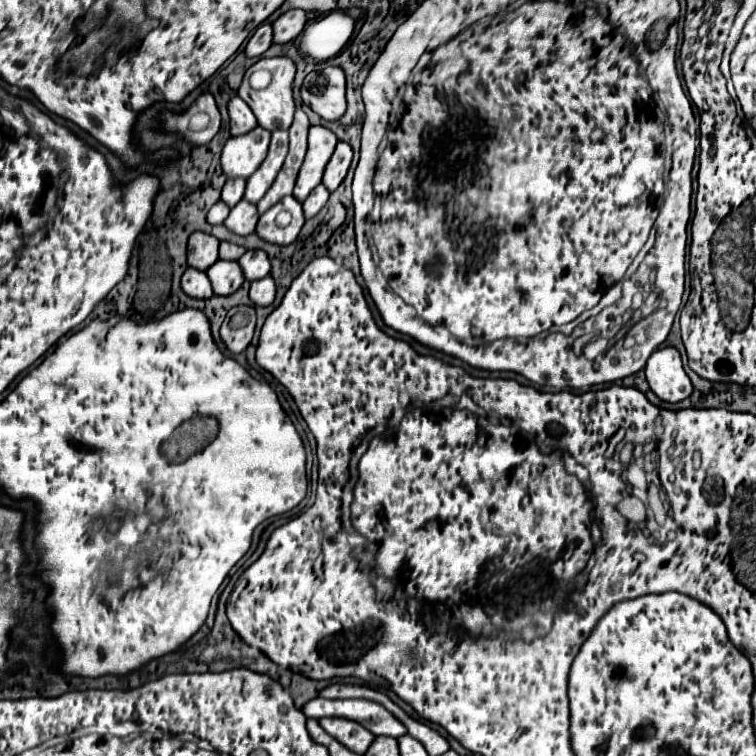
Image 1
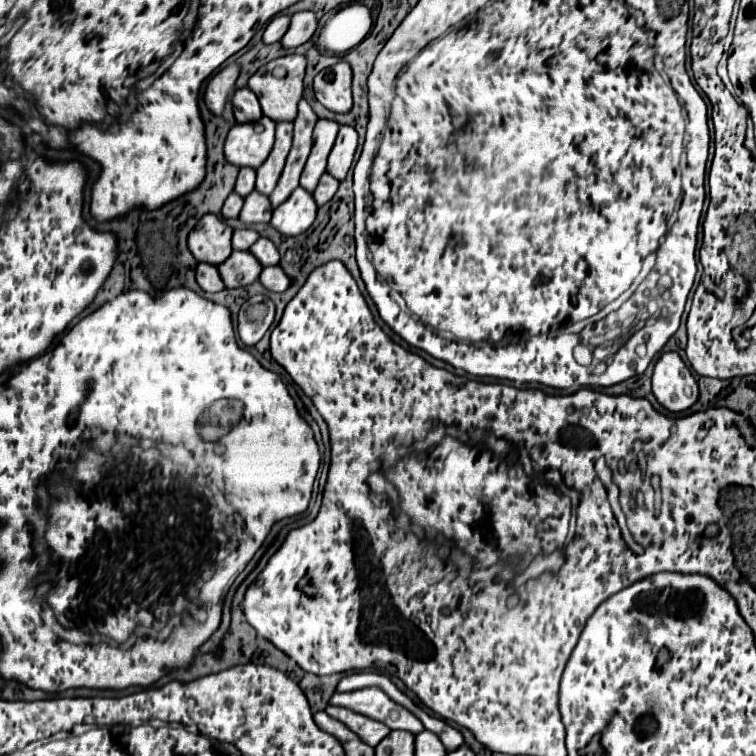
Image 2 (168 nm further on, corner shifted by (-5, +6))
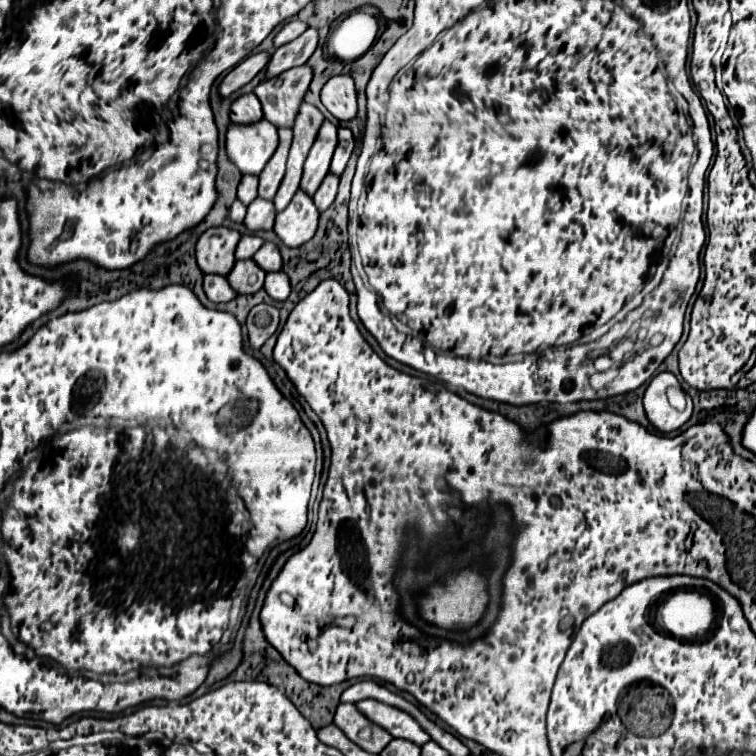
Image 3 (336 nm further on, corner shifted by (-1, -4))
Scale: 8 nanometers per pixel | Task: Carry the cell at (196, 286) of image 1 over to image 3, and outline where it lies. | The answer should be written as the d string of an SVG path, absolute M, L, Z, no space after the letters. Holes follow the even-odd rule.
M207 274L203 288L211 302L229 302L229 300L237 298L237 292L229 286L227 278L217 276L217 274Z

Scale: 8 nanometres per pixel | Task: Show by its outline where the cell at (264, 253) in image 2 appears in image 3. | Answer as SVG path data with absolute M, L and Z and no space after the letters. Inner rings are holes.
M265 242L253 256L253 260L265 270L265 272L273 272L273 270L281 270L283 266L283 258L279 248L273 242Z

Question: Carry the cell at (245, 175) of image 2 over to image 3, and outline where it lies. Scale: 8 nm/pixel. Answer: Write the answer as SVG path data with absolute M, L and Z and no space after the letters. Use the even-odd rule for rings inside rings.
M245 174L241 178L241 184L239 184L239 190L237 190L237 198L249 206L255 198L257 198L257 176L251 176L251 174Z

